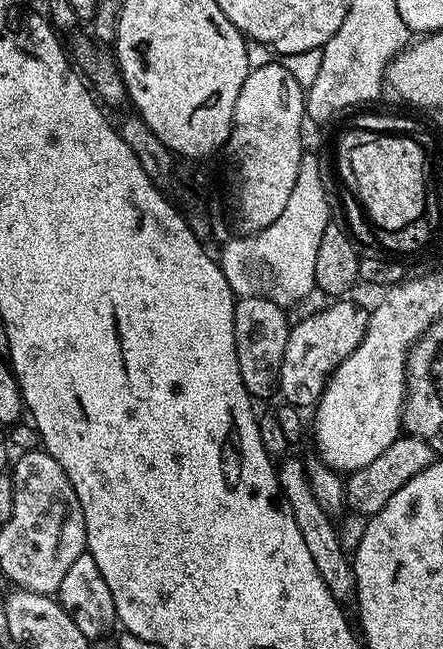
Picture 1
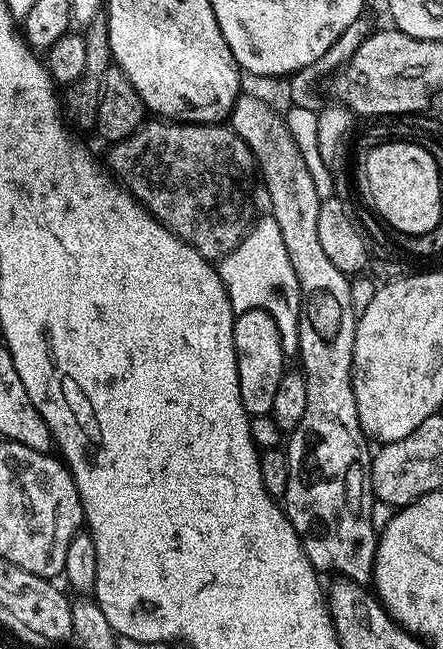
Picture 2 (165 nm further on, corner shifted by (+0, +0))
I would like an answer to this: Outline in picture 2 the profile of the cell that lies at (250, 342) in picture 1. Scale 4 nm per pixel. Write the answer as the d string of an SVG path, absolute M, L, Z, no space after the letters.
M246 310L232 321L232 337L238 366L238 390L242 406L249 417L269 415L274 406L274 394L278 382L286 371L286 357L278 322L266 310Z

